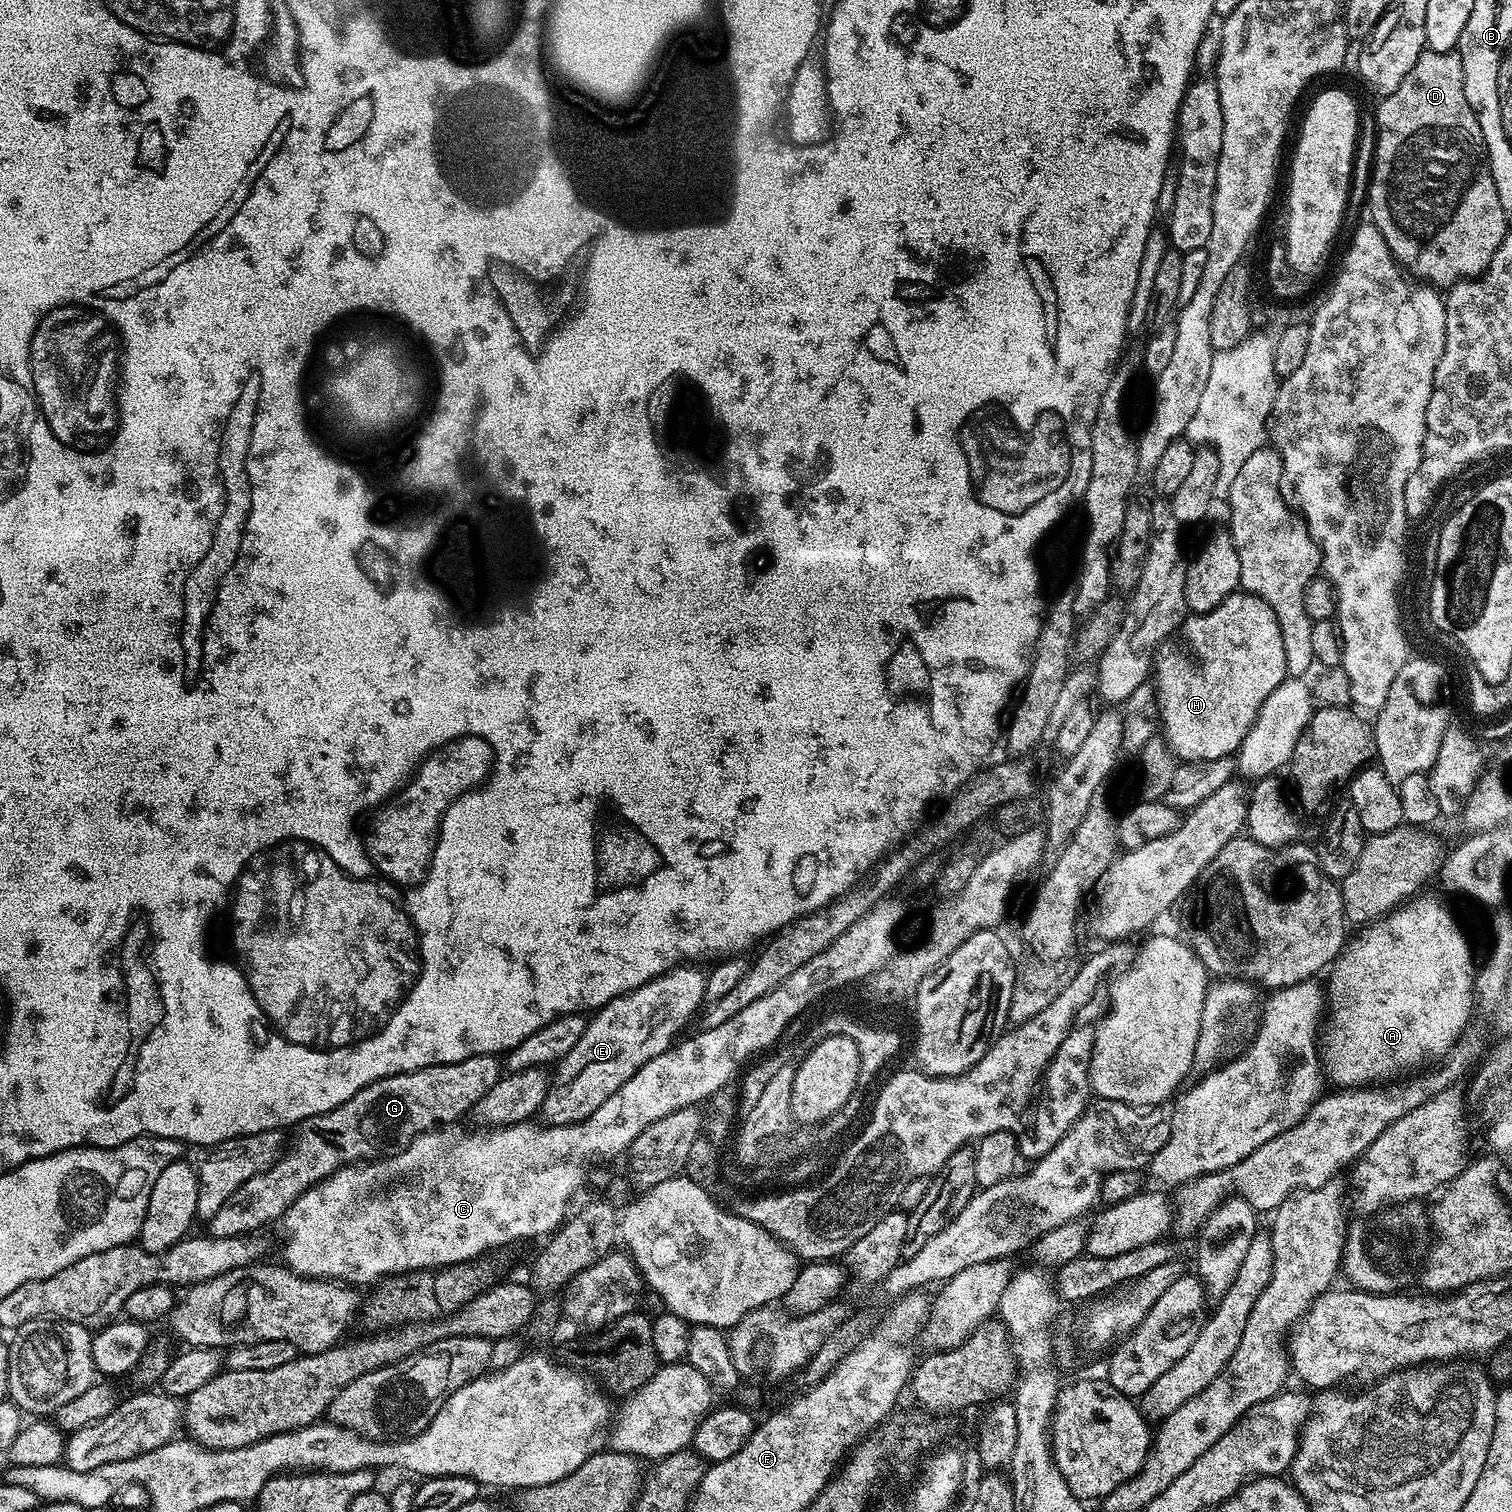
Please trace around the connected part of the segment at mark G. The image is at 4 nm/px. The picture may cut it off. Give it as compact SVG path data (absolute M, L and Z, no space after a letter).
M475 1056L453 1064L399 1072L397 1076L387 1076L360 1088L354 1098L326 1114L300 1121L280 1159L264 1171L256 1172L250 1182L242 1182L242 1186L226 1198L222 1210L207 1221L207 1231L218 1238L255 1233L263 1224L279 1221L303 1192L321 1184L340 1168L402 1154L418 1136L432 1130L428 1128L448 1124L467 1112L469 1115L486 1090L500 1079L502 1068L496 1062L496 1056Z

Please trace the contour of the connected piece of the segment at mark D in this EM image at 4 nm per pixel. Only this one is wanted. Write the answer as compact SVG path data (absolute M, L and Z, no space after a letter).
M1424 51L1418 58L1418 62L1414 62L1410 74L1406 74L1406 78L1402 78L1398 90L1383 97L1379 103L1380 105L1376 108L1376 161L1372 164L1372 181L1368 184L1368 208L1372 211L1371 223L1375 224L1377 230L1382 234L1386 246L1390 246L1396 263L1411 273L1417 281L1427 282L1440 290L1447 290L1453 284L1457 284L1459 280L1479 276L1488 268L1490 258L1494 256L1494 250L1498 248L1502 238L1509 235L1510 221L1506 218L1506 214L1502 210L1502 202L1498 198L1498 190L1492 177L1492 165L1488 163L1488 150L1484 146L1482 126L1478 122L1475 110L1466 98L1462 58L1459 51Z

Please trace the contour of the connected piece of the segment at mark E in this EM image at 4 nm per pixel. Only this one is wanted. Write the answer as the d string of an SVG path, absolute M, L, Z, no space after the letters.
M677 966L599 1009L591 1017L593 1020L585 1023L582 1038L574 1042L574 1050L555 1065L539 1115L545 1116L549 1125L577 1124L590 1118L590 1114L594 1114L594 1110L614 1094L614 1090L634 1078L646 1062L658 1058L658 1054L672 1047L681 1035L679 1032L691 1022L692 1015L701 1011L700 1004L705 1003L706 976L696 968L699 967Z

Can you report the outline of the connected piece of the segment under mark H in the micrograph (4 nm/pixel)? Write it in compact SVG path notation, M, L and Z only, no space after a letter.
M1237 590L1230 593L1214 610L1201 612L1199 614L1185 615L1184 621L1180 624L1177 631L1173 632L1167 640L1160 646L1154 661L1154 687L1156 699L1160 706L1159 723L1162 725L1163 739L1168 741L1168 747L1172 749L1172 755L1181 761L1189 760L1209 760L1210 758L1222 758L1239 753L1240 744L1246 738L1250 726L1258 718L1258 710L1262 710L1262 702L1274 694L1274 690L1288 676L1286 666L1286 650L1282 646L1282 630L1278 626L1278 618L1274 610L1262 598L1258 598L1252 592Z

